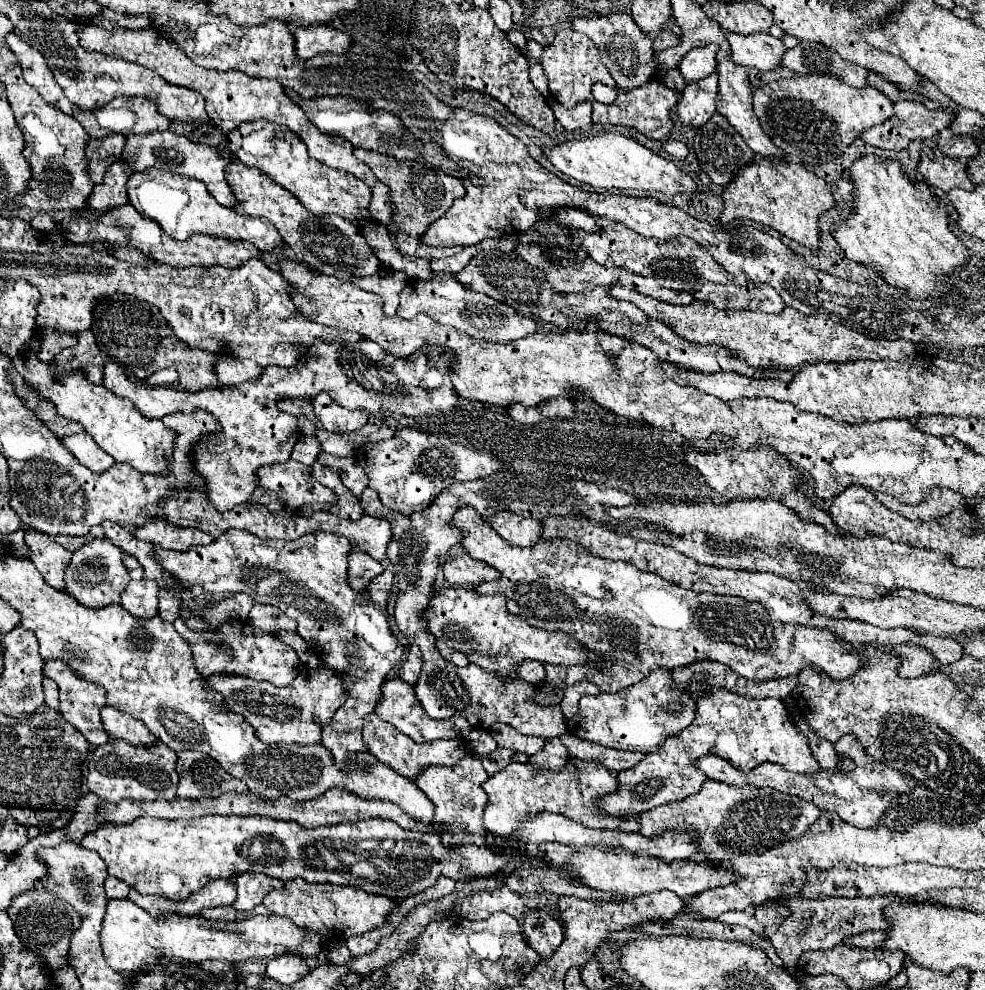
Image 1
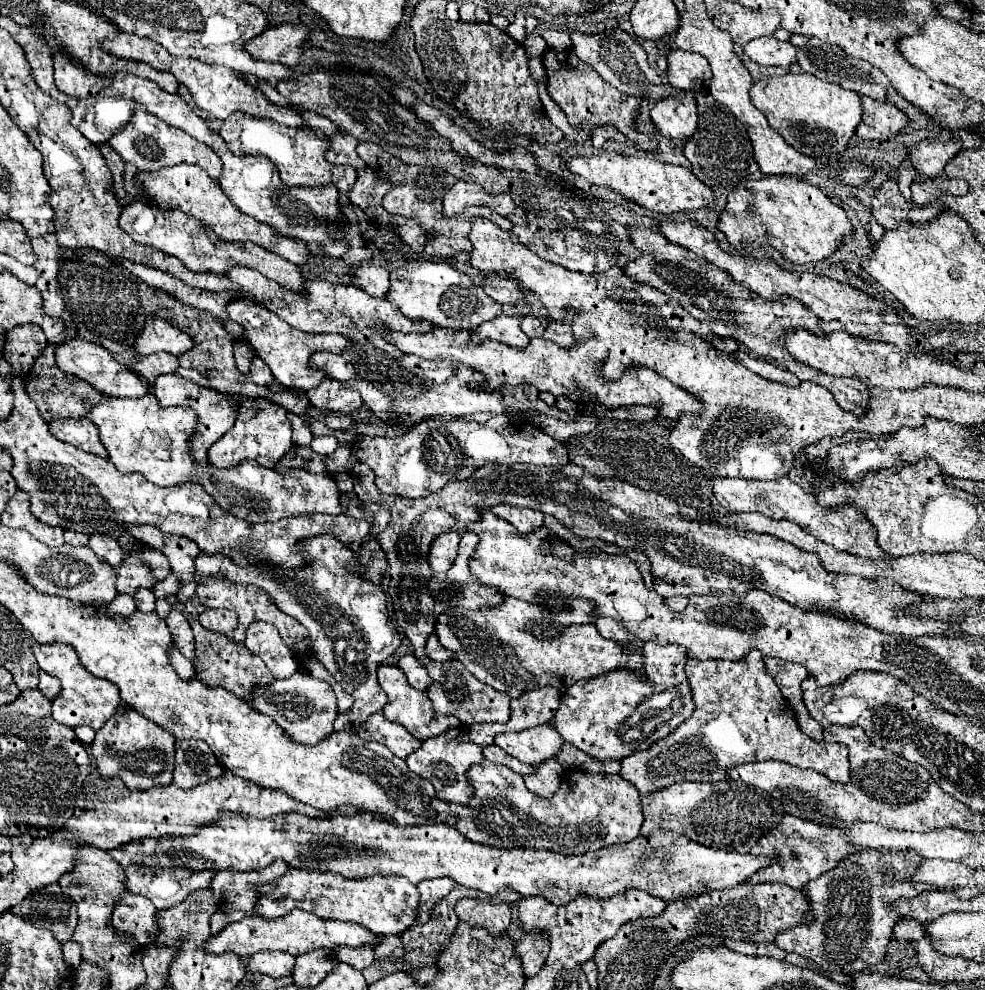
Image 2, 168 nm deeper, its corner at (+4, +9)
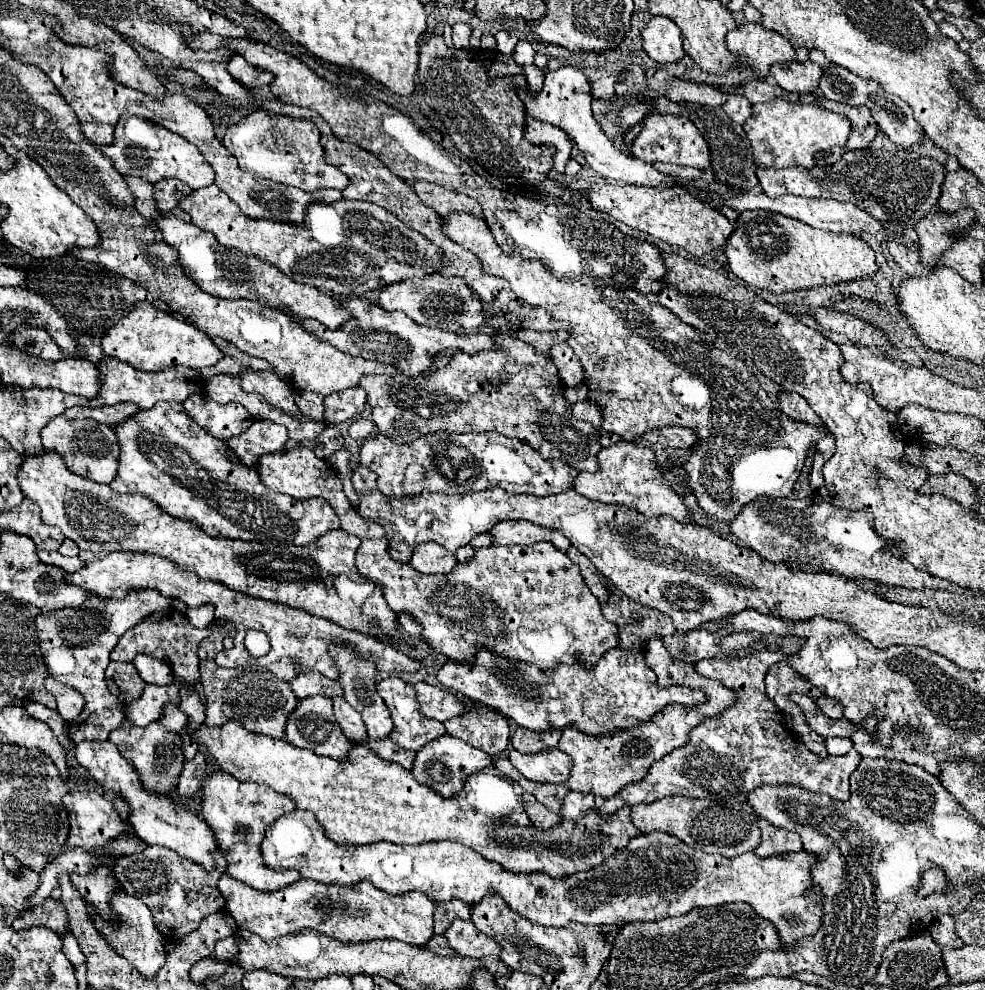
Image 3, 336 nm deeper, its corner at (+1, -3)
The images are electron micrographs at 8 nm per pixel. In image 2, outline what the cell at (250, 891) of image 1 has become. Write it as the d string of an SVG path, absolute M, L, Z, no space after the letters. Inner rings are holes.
M275 860L265 870L237 872L233 868L227 868L215 874L211 890L219 908L251 912L259 900L259 888L279 880L287 872L287 868L289 866L283 860Z

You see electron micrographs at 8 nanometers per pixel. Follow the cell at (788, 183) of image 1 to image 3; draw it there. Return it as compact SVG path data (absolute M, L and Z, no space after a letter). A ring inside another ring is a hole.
M742 212L736 230L726 242L730 270L752 288L764 288L774 294L804 290L814 286L834 286L840 282L862 280L878 272L872 248L844 232L822 232L800 224L798 220L772 212Z

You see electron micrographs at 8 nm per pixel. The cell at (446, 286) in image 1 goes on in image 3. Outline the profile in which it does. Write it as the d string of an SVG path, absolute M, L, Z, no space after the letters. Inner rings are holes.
M424 276L424 278L408 278L402 282L388 284L380 292L380 306L386 312L400 310L416 324L424 324L430 328L450 330L450 332L466 332L478 330L482 324L482 304L474 296L462 278L442 278L442 276Z

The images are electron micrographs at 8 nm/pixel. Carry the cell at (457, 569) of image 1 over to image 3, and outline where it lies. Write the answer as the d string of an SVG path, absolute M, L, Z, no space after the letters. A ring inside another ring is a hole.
M424 542L414 550L410 566L422 574L448 574L456 566L456 556L434 542Z

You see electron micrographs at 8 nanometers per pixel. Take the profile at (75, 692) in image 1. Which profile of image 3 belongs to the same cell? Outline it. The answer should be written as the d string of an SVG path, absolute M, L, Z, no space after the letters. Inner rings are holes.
M142 588L130 590L124 600L90 596L82 606L70 606L34 618L48 674L58 682L76 688L86 698L82 714L70 722L70 738L76 744L82 740L108 740L108 734L124 720L124 706L114 694L110 694L104 680L110 652L126 630L130 630L150 614L168 608L170 604L172 600L164 598L158 590Z

